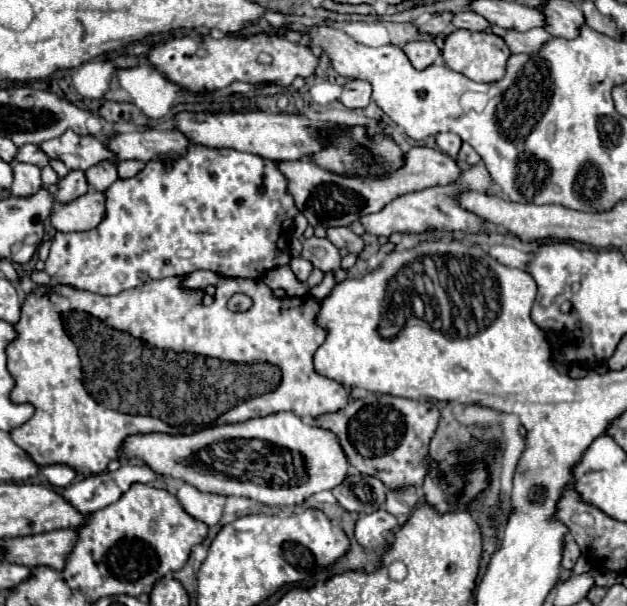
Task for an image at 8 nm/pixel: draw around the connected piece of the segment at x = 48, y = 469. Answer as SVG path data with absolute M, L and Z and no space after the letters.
M61 464L43 466L43 468L41 468L41 474L45 474L45 476L49 478L49 482L51 482L53 486L57 486L57 488L69 486L69 484L75 480L75 476L77 476L77 472L75 472L73 468L67 468L67 466L61 466Z

